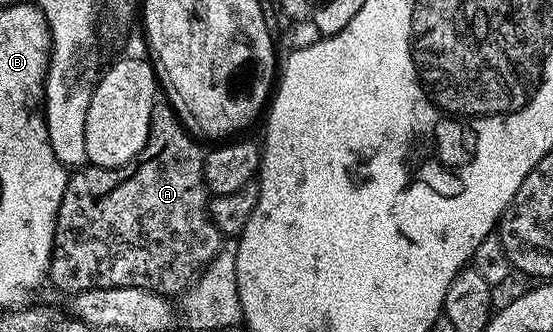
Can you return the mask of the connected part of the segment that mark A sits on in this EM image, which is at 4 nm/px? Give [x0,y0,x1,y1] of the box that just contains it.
[47,101,223,297]

